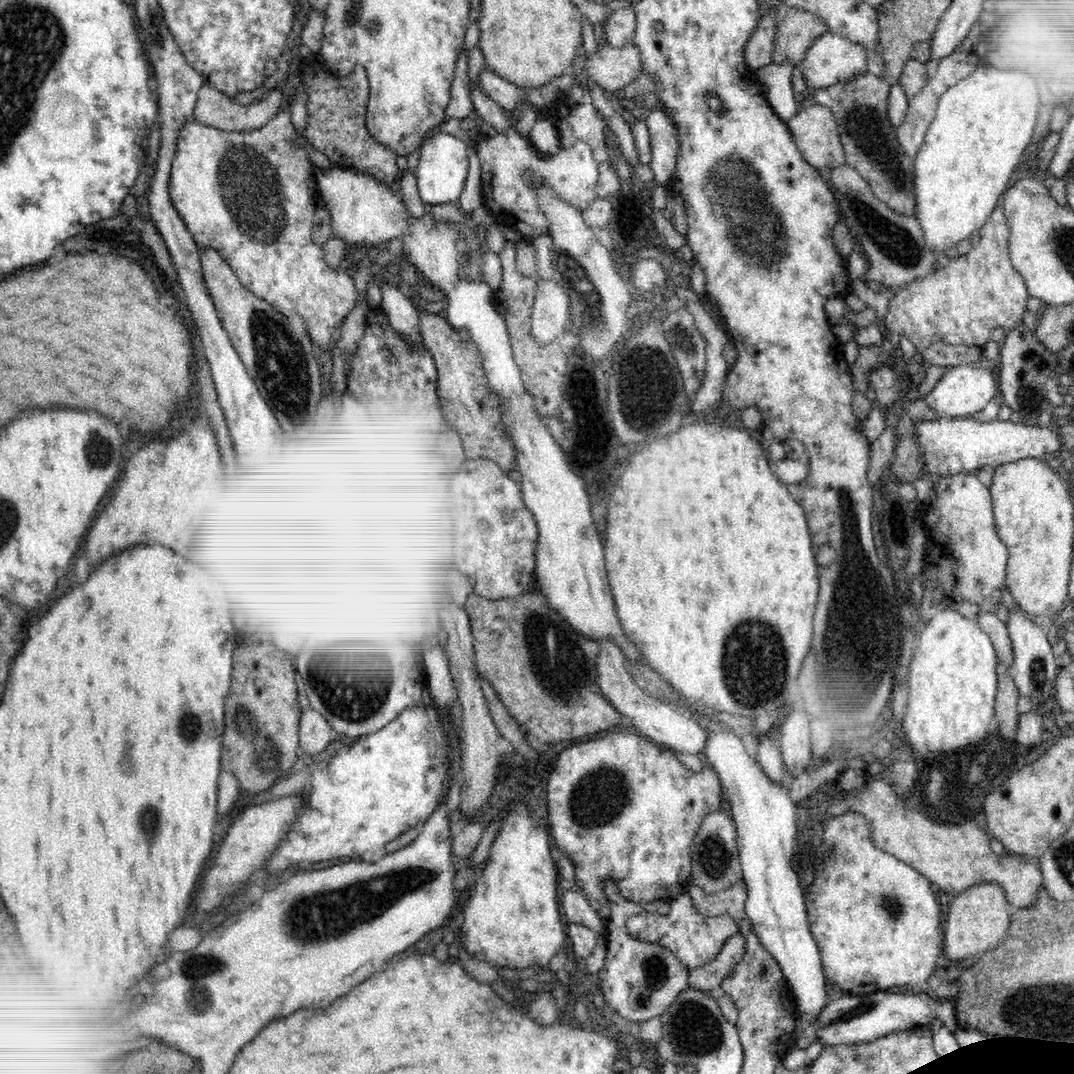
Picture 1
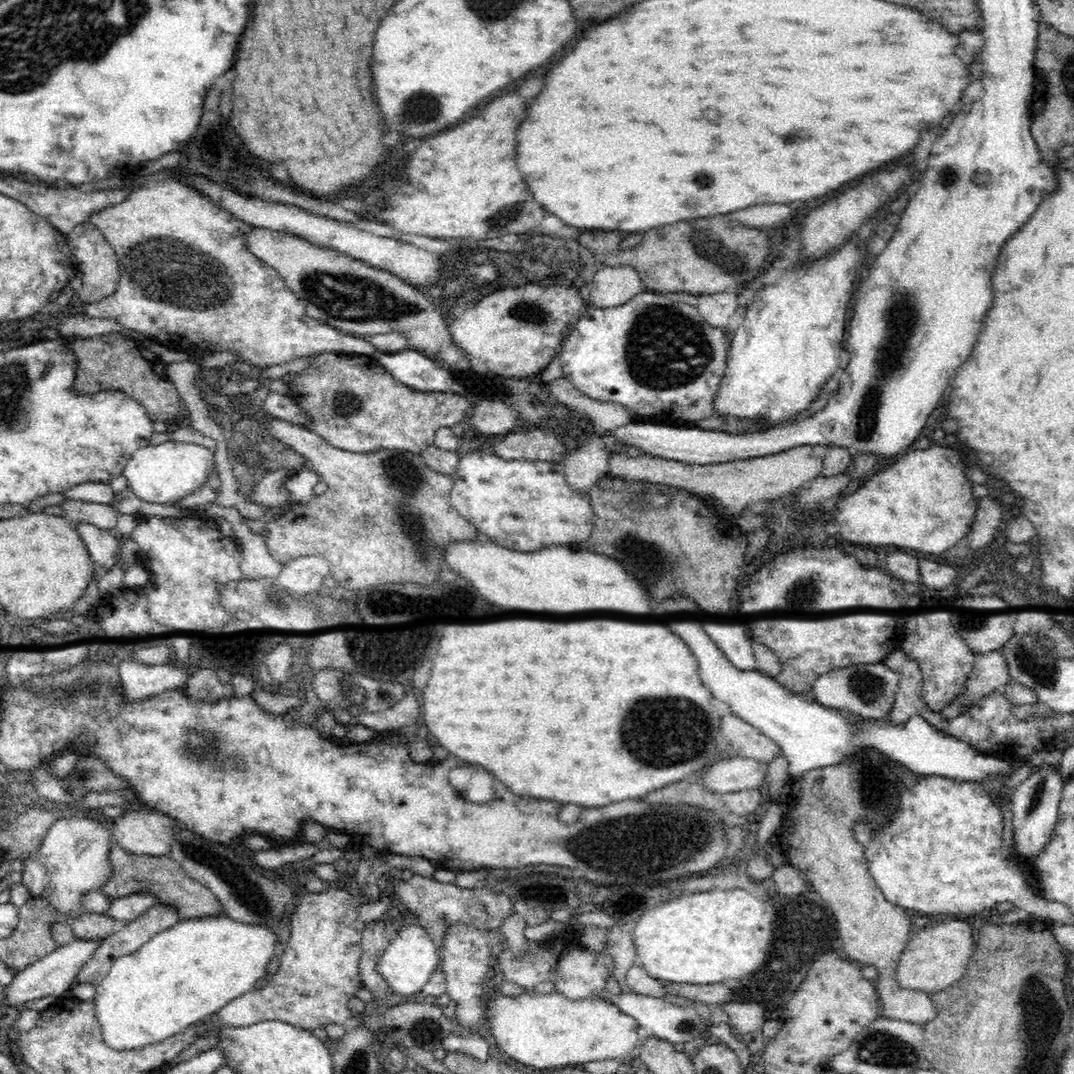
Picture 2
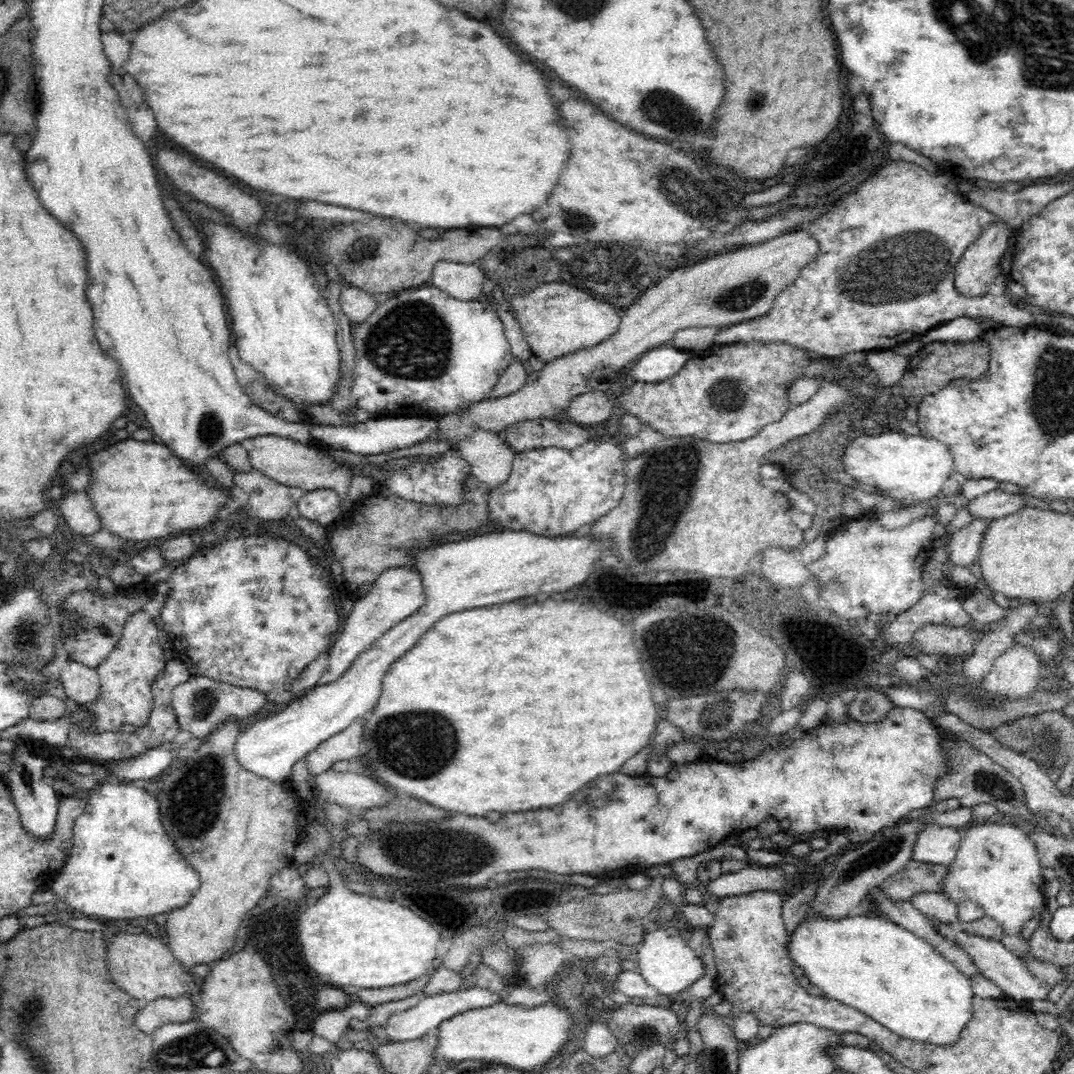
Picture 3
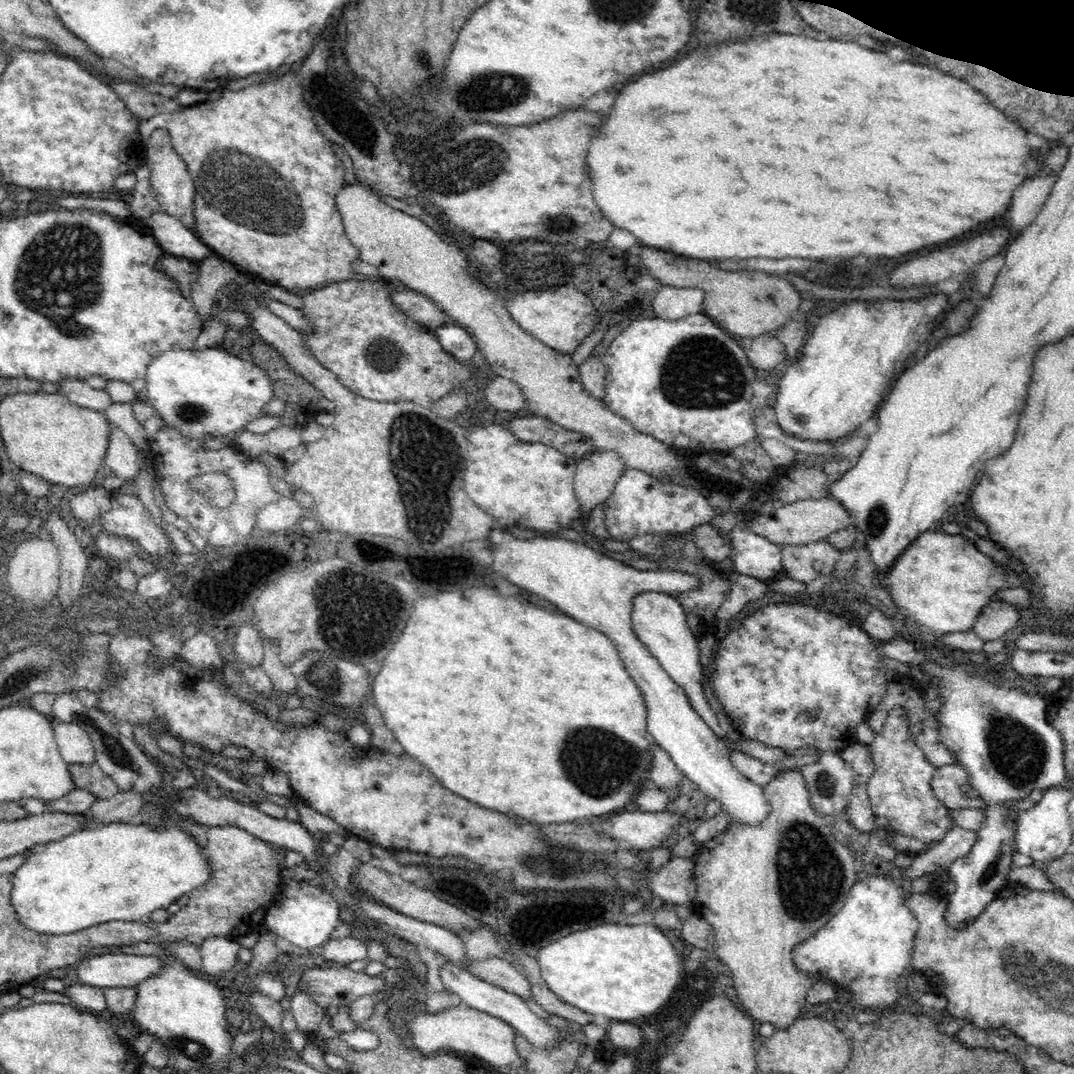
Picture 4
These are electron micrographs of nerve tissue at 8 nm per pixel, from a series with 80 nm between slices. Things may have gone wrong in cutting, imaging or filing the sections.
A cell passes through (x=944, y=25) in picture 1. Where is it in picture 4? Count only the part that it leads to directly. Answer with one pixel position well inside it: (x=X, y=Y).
(x=6, y=839)

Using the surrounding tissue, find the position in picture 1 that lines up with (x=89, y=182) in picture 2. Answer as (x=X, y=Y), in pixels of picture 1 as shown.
(x=156, y=108)

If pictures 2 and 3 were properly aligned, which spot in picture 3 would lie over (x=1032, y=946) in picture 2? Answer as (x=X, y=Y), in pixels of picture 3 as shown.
(x=41, y=951)

